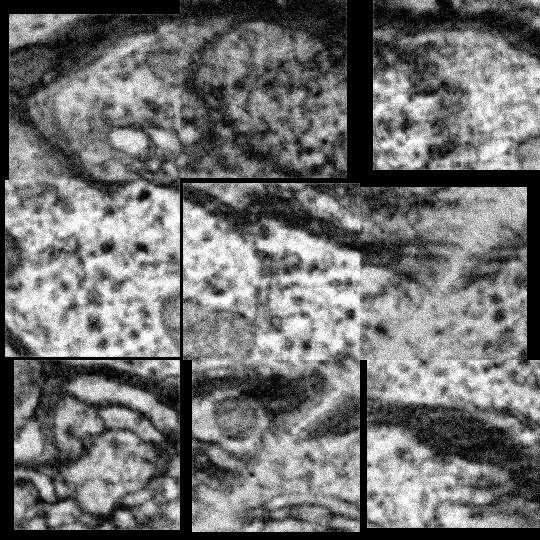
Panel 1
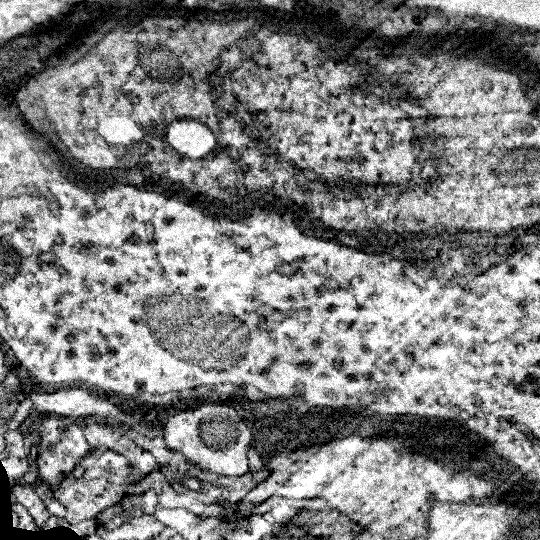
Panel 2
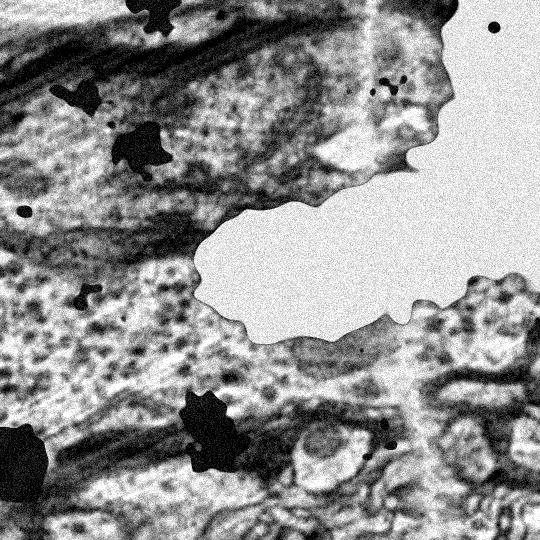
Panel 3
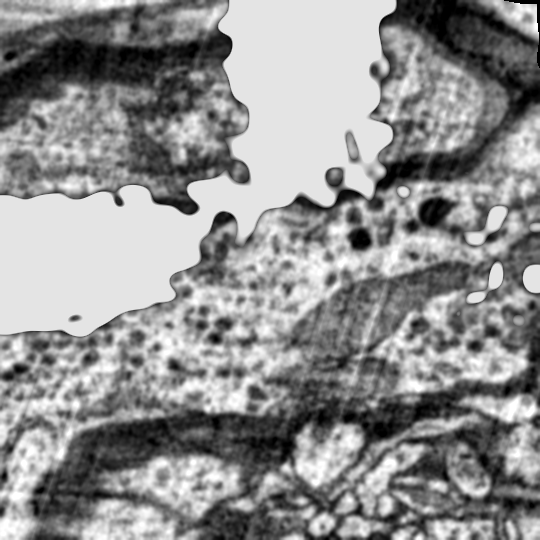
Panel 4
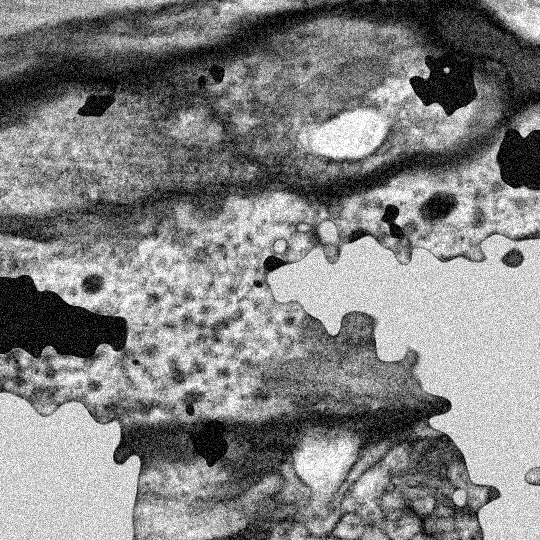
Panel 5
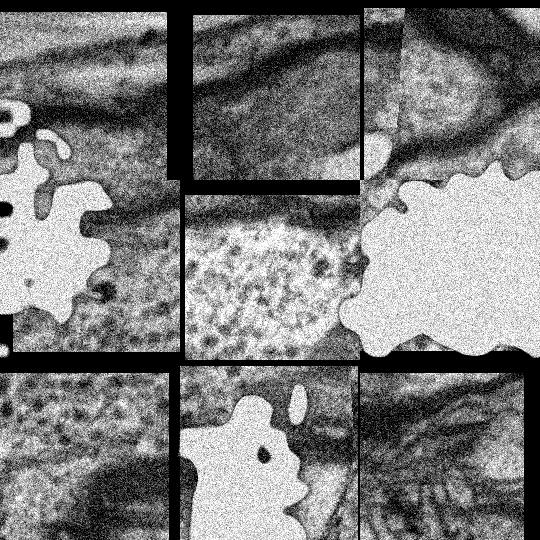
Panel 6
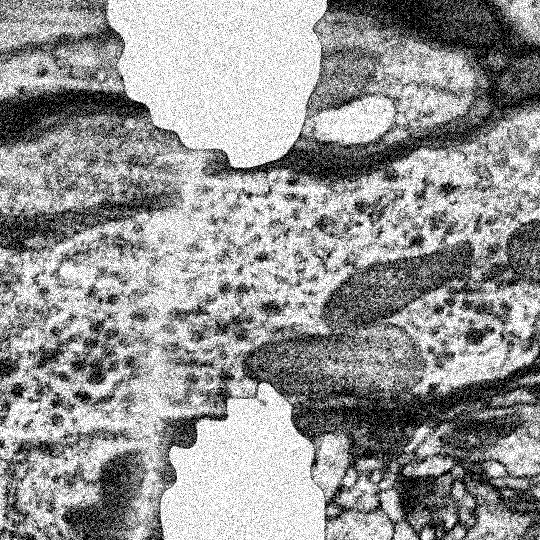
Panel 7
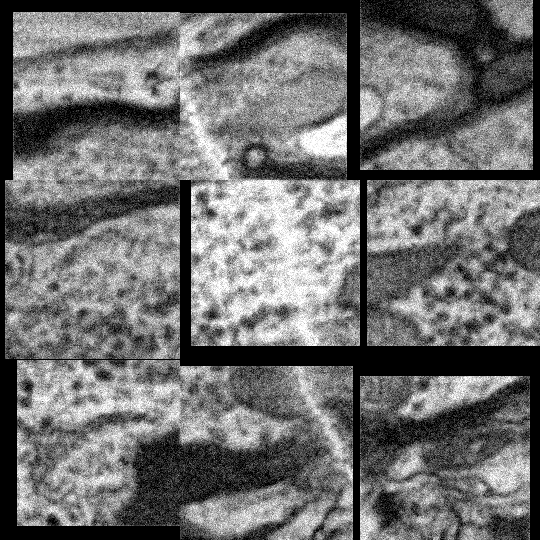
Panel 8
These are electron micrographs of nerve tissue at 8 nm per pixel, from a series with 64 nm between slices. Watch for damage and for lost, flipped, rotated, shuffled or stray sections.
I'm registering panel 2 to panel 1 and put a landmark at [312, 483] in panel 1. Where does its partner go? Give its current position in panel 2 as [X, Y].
[306, 486]

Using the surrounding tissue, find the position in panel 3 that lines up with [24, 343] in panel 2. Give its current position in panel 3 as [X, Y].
[514, 332]

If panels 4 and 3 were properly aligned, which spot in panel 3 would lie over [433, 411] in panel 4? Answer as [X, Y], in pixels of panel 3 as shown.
[428, 400]

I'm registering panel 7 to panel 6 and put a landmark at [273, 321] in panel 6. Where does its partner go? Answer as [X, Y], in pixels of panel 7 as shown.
[274, 278]

